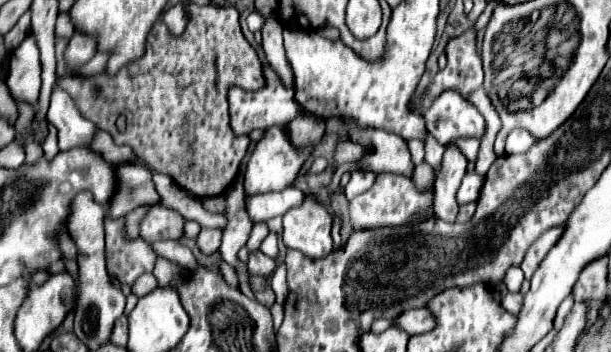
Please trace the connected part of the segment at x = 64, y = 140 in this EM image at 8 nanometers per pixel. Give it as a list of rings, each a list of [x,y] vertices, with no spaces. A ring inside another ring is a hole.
[[[59,88],[51,94],[51,106],[47,112],[47,120],[57,128],[57,138],[59,138],[59,150],[71,150],[71,148],[89,148],[95,134],[97,126],[87,120],[71,100],[71,96]]]

